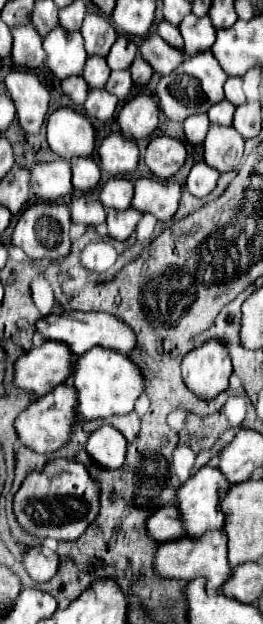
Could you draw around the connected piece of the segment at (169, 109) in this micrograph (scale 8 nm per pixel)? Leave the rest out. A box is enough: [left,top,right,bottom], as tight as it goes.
[156,51,228,121]

